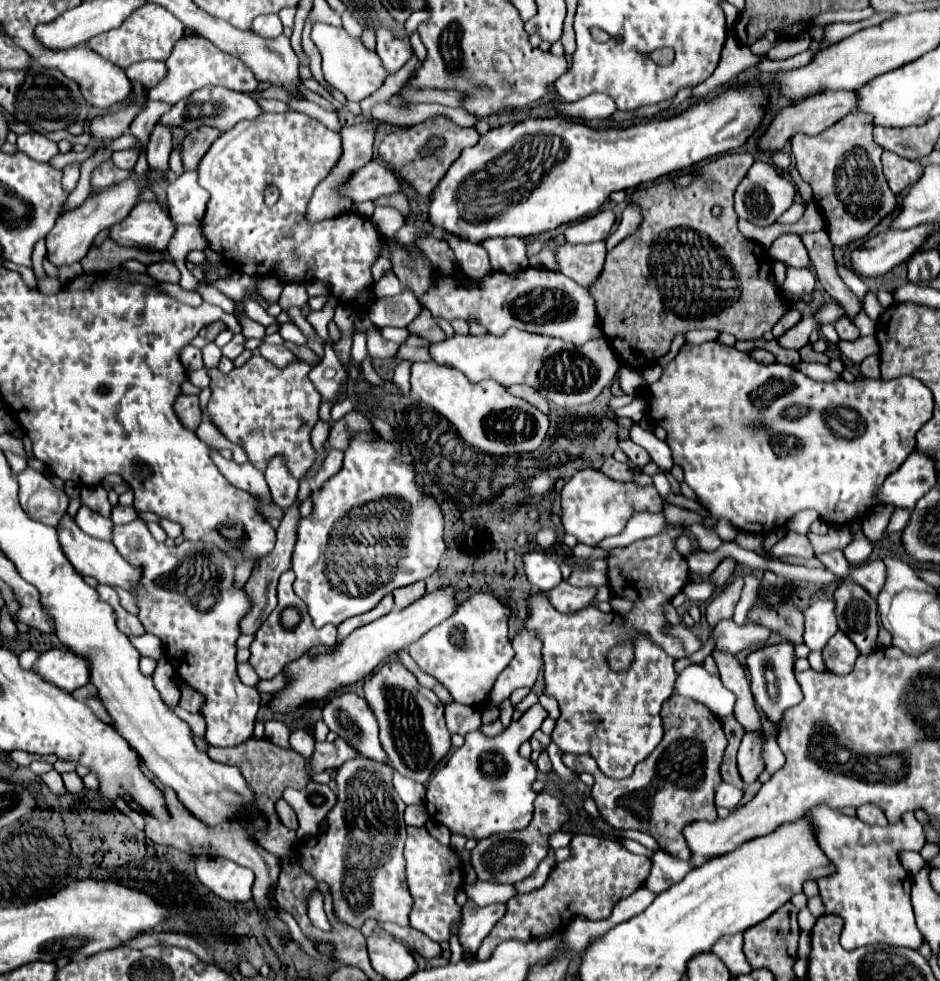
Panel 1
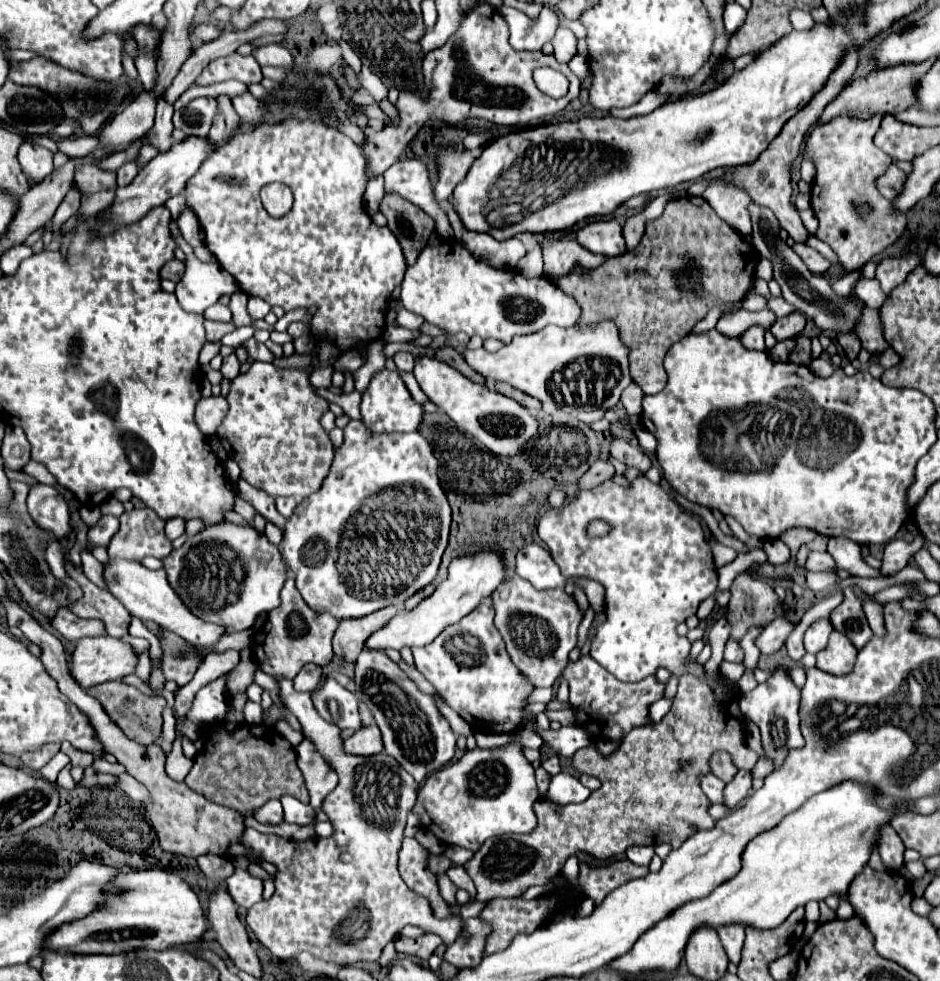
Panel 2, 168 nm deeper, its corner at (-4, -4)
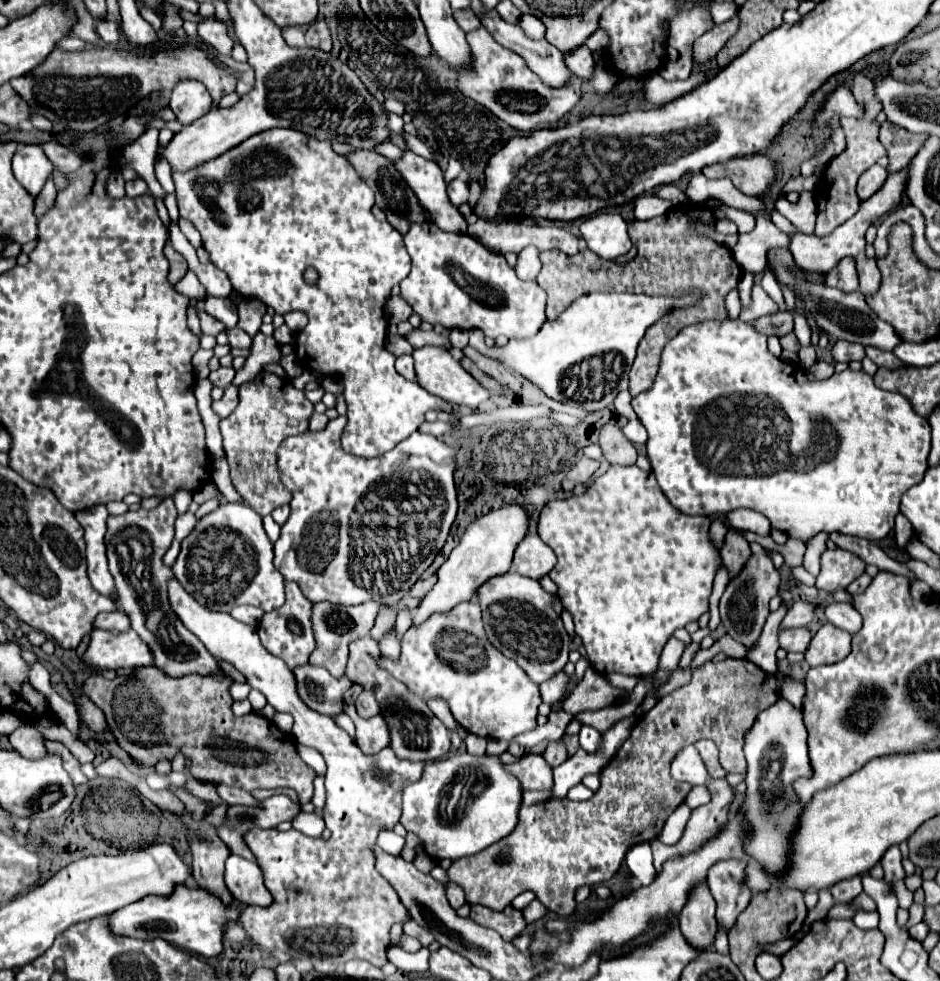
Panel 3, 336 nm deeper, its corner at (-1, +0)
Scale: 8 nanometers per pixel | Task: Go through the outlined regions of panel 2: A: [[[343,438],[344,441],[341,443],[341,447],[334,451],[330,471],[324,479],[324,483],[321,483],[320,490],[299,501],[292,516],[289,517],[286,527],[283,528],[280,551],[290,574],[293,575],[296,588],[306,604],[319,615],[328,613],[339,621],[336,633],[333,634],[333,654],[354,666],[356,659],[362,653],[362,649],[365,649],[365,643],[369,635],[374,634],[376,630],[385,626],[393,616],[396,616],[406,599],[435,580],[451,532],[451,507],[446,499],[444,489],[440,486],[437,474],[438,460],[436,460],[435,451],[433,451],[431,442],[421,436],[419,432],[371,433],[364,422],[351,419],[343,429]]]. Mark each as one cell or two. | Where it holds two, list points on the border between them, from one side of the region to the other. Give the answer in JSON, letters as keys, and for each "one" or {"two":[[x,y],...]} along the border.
{"A":{"two":[[400,606],[390,604],[385,608],[377,609],[361,617],[345,618],[339,621]]}}

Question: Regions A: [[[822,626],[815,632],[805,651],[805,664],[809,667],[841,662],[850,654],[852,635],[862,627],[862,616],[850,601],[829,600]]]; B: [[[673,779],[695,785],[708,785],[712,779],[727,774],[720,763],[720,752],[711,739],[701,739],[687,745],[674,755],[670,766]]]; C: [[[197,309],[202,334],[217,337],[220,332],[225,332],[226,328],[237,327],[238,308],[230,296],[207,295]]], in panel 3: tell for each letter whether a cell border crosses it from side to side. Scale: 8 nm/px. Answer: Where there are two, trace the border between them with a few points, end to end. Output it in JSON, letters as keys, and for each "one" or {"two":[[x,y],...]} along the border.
{"A":{"two":[[825,621],[828,620],[836,627],[852,634]]},"B":{"two":[[694,745],[703,762],[711,779]]},"C":{"two":[[202,305],[208,313],[226,327]]}}

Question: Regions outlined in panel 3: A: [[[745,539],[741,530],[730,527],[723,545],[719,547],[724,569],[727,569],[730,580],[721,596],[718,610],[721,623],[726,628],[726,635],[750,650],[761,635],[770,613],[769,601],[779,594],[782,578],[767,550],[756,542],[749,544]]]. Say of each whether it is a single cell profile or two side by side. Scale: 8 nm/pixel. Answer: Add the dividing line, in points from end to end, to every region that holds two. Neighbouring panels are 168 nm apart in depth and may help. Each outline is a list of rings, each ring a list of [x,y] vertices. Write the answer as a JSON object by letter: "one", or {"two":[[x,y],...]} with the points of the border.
{"A":{"two":[[750,544],[749,555],[744,564],[730,578]]}}

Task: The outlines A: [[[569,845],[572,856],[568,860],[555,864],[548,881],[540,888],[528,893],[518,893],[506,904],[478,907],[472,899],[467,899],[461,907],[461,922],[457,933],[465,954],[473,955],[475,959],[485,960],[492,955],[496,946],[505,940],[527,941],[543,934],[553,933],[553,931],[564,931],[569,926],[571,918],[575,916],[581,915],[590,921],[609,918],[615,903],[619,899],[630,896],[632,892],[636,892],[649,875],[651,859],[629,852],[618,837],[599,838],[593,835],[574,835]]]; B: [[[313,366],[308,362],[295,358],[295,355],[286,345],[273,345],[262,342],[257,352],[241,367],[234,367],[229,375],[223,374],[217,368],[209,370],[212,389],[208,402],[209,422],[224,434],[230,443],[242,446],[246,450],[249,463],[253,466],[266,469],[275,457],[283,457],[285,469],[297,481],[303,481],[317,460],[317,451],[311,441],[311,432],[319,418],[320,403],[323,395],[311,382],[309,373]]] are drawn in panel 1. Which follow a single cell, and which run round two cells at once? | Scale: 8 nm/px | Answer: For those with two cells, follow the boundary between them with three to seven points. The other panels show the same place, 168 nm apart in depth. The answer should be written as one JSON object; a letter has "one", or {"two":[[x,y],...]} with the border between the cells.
{"A":{"two":[[506,904],[503,915],[481,941],[474,956]]},"B":{"two":[[257,351],[262,357],[278,367],[283,367],[295,359]]}}

